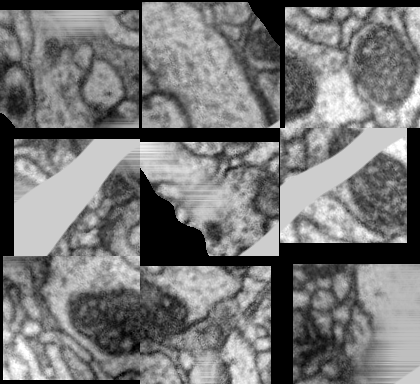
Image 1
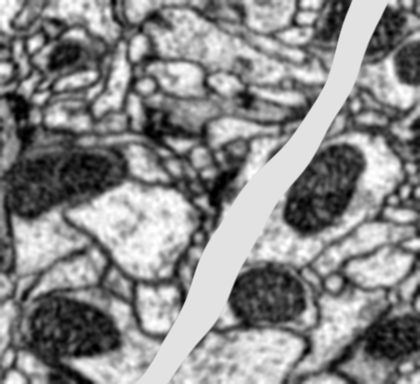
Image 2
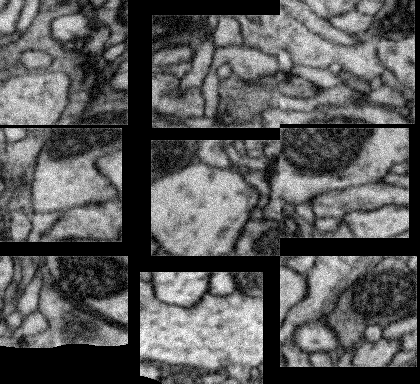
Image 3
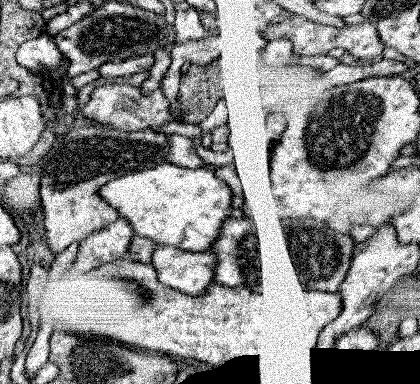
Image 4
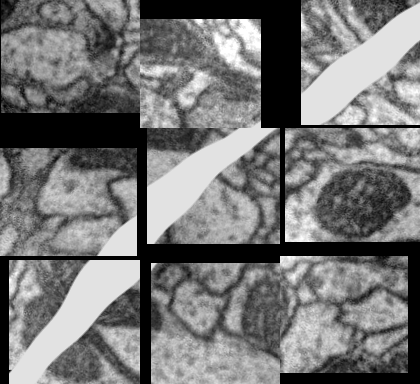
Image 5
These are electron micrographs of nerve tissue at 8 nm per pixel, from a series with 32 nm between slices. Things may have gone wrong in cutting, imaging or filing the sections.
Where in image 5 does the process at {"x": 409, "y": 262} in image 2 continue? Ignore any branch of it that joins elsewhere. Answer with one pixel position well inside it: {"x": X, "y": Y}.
{"x": 382, "y": 311}

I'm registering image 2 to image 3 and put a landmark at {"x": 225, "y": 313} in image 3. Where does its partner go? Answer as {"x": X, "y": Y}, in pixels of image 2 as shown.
{"x": 229, "y": 349}

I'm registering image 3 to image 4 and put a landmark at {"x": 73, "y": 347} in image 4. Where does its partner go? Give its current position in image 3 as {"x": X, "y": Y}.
{"x": 62, "y": 305}

